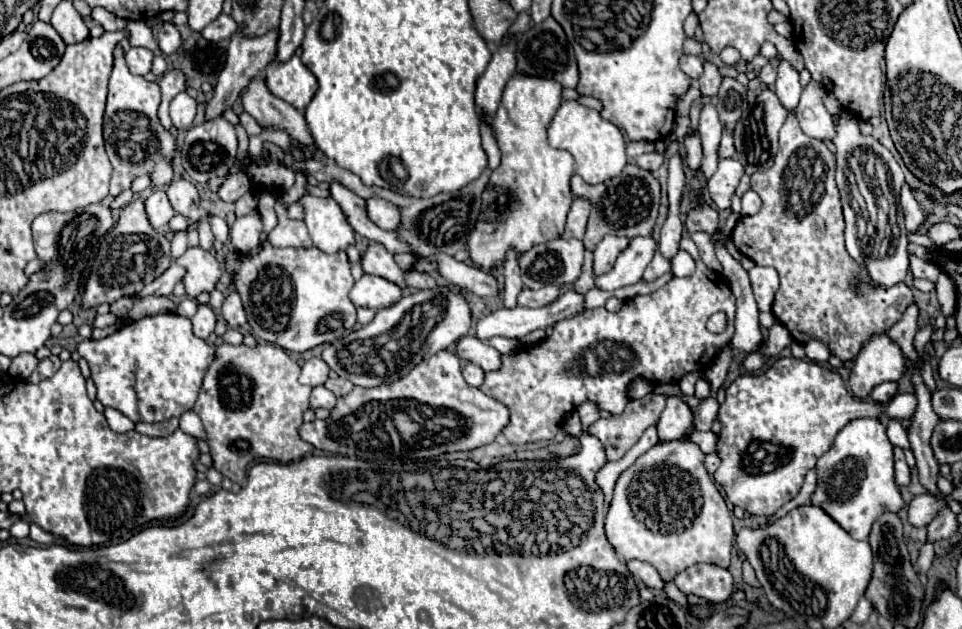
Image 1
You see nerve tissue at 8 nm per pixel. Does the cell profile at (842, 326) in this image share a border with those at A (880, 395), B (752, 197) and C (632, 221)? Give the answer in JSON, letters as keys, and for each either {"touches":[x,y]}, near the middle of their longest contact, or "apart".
{"A":"apart","B":{"touches":[760,208]},"C":"apart"}

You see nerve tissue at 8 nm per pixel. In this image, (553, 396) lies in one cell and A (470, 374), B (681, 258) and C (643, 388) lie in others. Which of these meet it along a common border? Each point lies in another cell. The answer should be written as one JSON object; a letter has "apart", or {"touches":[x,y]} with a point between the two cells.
{"A":{"touches":[483,378]},"B":{"touches":[694,263]},"C":{"touches":[633,379]}}

